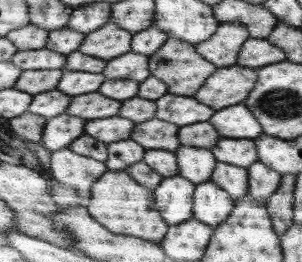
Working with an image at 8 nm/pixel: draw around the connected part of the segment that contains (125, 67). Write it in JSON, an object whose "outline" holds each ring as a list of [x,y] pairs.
{"outline":[[[125,53],[109,61],[103,69],[105,79],[133,79],[145,81],[149,77],[149,56],[137,53]]]}

